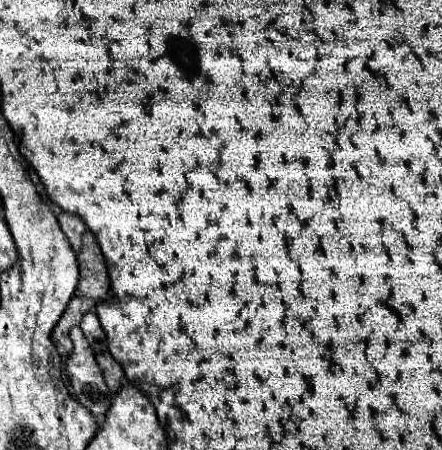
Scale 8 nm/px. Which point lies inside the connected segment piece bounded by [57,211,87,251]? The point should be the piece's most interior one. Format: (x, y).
(73, 227)

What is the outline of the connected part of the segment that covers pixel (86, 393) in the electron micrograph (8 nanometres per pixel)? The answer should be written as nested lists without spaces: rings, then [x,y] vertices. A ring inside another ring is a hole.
[[[71,327],[69,335],[73,341],[73,351],[65,361],[65,371],[69,375],[71,387],[77,401],[87,407],[97,419],[101,419],[113,401],[111,391],[103,381],[101,369],[95,361],[95,351],[85,341],[81,329]]]

